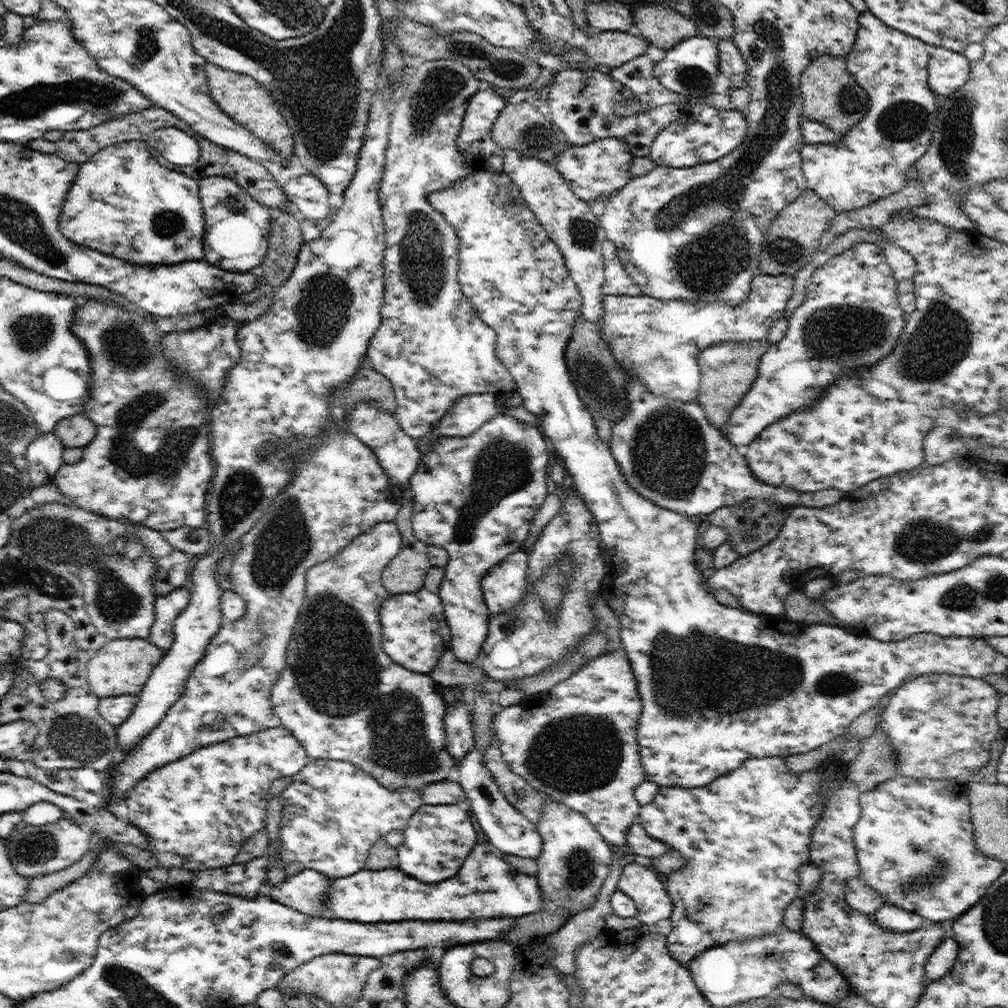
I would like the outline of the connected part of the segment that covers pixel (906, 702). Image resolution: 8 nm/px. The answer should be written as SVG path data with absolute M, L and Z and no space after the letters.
M938 672L905 680L902 686L895 689L884 701L884 708L877 724L886 733L892 748L897 752L899 776L970 784L970 779L978 775L980 769L989 761L992 743L1001 730L996 719L1001 695L984 679L969 676Z

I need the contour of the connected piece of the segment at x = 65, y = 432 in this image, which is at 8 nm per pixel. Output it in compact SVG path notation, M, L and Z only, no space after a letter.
M84 413L60 420L54 428L65 448L85 447L96 436L94 423Z

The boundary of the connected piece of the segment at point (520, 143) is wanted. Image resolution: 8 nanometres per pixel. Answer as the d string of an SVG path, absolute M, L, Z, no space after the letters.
M526 101L516 104L506 103L491 130L491 137L503 150L519 150L530 158L539 158L553 163L559 156L564 142L560 129L551 121L547 113Z

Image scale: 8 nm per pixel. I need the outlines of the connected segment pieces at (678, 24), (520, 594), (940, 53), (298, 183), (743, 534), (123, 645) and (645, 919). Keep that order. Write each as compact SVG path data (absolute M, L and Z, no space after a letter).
M638 3L632 13L634 31L644 37L650 46L670 50L685 38L699 34L692 20L672 8Z
M528 551L508 556L484 575L481 591L491 617L509 612L527 596Z
M935 46L930 53L928 78L932 93L948 97L967 84L972 63L963 52Z
M309 173L292 177L283 189L294 210L310 220L326 219L332 213L328 201L330 192L317 176Z
M747 498L740 504L714 510L708 515L708 518L710 525L721 526L725 530L726 540L731 544L732 550L735 550L740 556L746 556L766 546L780 534L780 529L788 518L791 508L765 498Z
M120 638L108 640L100 650L91 653L87 662L87 681L92 692L100 699L120 696L122 694L136 694L142 690L152 669L161 661L165 651L152 644L147 639Z
M634 861L621 868L618 889L635 903L638 918L645 926L671 918L673 903L666 885L658 880L657 871Z

